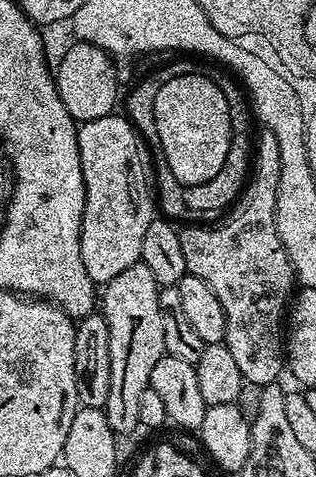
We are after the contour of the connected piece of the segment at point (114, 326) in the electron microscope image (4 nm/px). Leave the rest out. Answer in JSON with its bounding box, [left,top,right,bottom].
[99,262,166,437]

